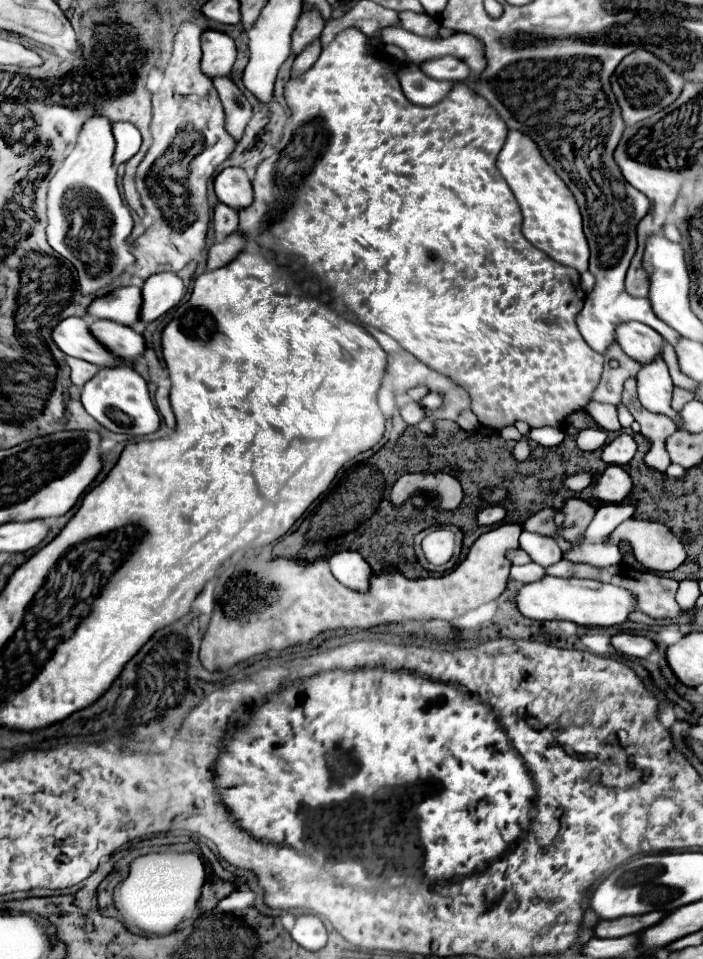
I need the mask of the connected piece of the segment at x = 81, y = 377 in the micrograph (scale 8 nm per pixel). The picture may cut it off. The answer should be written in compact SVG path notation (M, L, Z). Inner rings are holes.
M68 358L68 366L72 370L70 378L76 386L84 386L100 368L90 364L90 362L84 362L84 360L78 360L78 358Z

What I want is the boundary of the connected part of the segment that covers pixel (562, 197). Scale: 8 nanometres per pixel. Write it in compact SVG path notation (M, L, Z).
M510 130L506 144L498 154L498 170L522 208L522 234L556 262L576 268L578 272L586 272L590 250L582 230L582 216L576 198L572 196L564 180L560 180L560 176L554 172L554 168L540 156L536 142L532 142L530 136L518 130Z

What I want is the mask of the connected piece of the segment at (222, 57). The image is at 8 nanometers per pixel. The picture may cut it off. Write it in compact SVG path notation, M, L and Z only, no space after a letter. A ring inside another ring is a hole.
M216 30L202 32L200 68L208 78L214 80L220 76L230 76L234 60L236 60L236 46L228 34Z

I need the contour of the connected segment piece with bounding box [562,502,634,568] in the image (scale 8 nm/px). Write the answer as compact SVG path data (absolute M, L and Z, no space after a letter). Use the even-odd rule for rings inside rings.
M630 502L602 504L596 510L596 518L592 518L584 536L572 542L572 546L562 552L562 558L574 564L588 564L594 568L622 564L620 548L616 544L610 544L610 534L632 514L634 506Z

